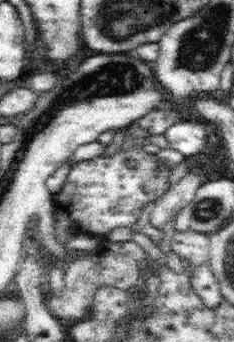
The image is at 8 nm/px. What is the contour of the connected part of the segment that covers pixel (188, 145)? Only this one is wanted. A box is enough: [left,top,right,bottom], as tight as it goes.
[164,120,207,156]

